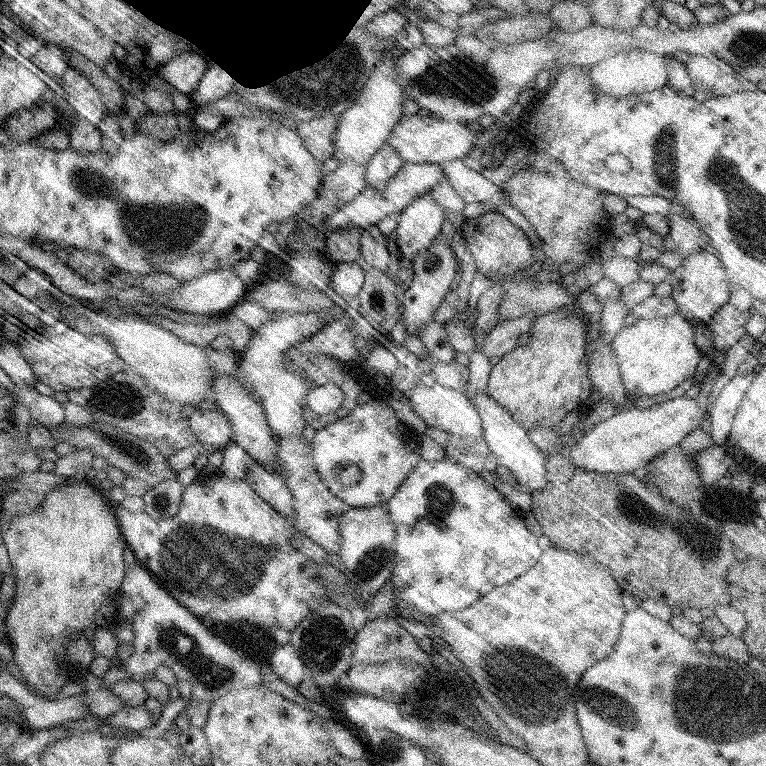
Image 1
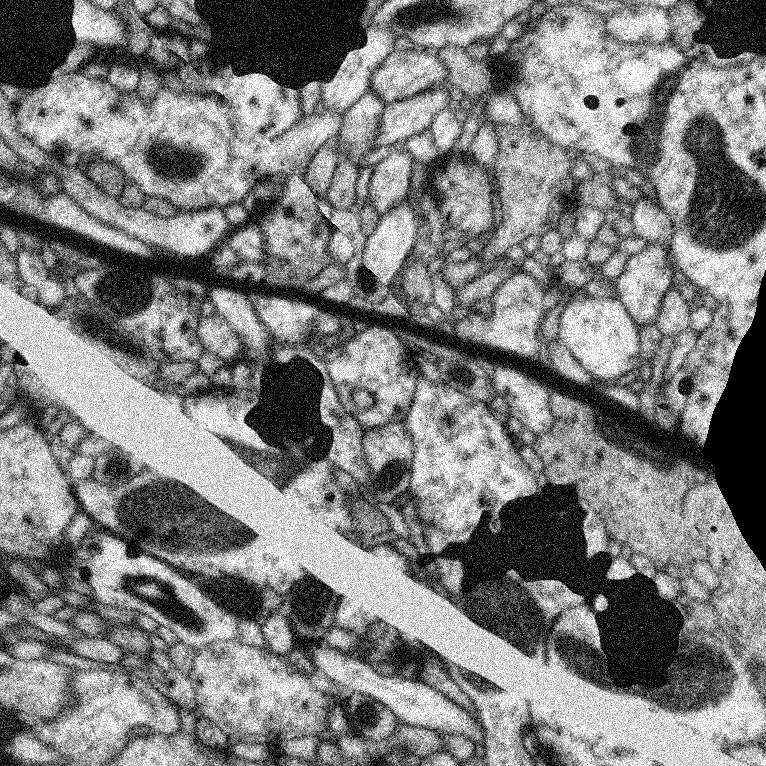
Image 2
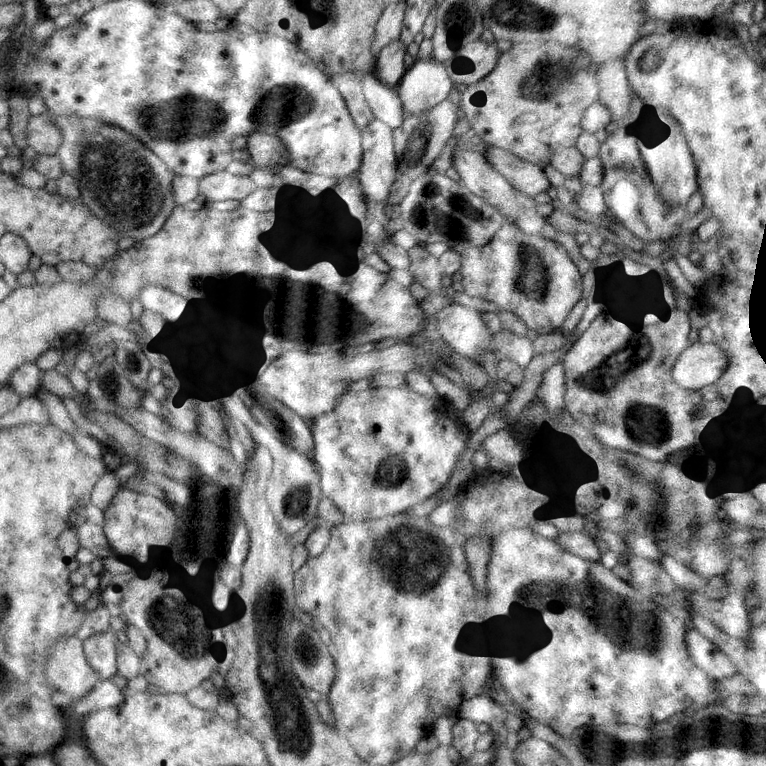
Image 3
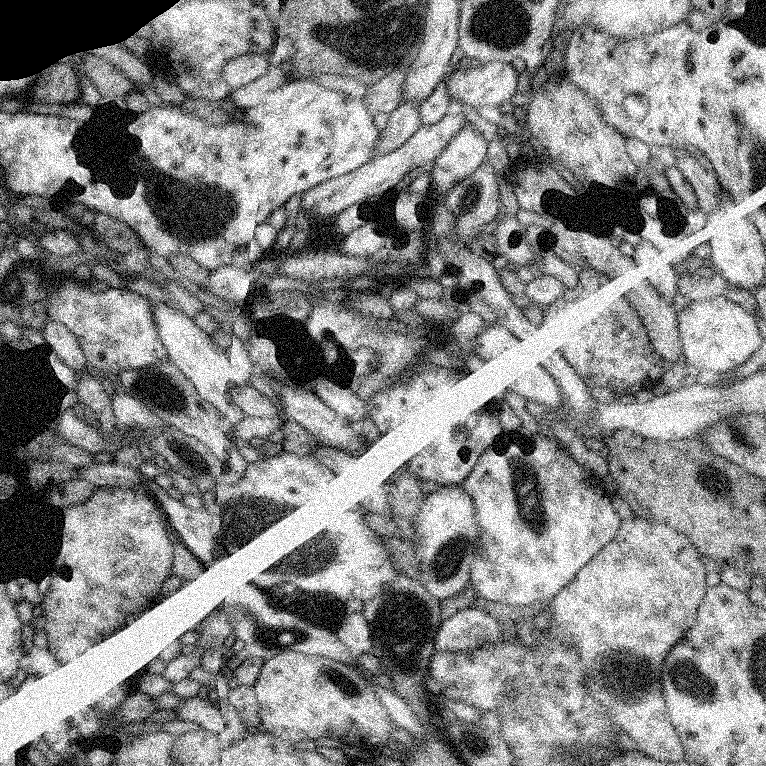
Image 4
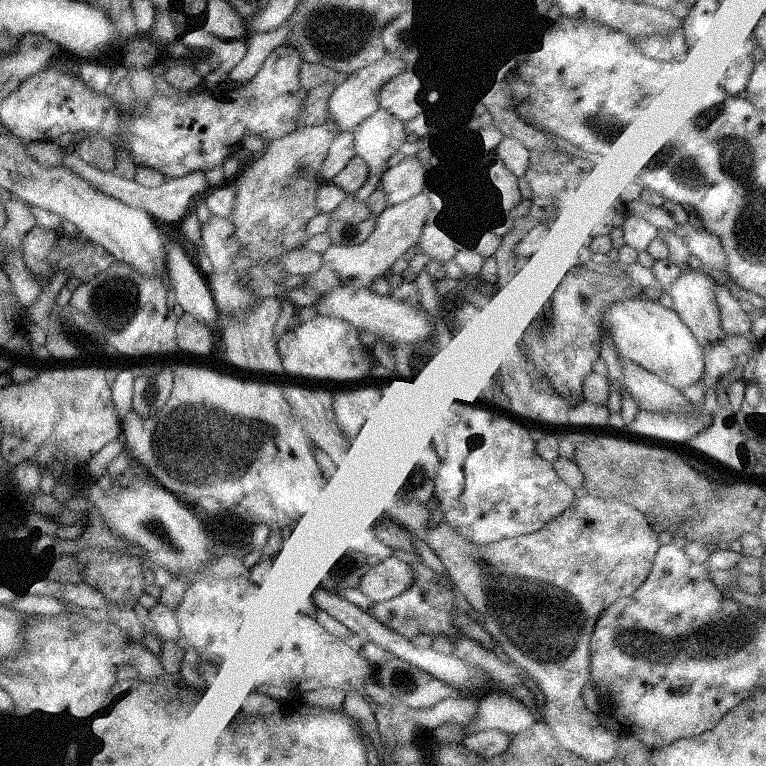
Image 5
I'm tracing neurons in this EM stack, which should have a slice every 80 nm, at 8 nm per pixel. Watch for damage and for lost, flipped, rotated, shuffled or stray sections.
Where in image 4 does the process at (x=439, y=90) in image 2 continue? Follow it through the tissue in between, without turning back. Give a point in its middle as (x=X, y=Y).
(x=376, y=177)

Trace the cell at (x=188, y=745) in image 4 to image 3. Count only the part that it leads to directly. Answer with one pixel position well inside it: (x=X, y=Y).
(x=102, y=649)

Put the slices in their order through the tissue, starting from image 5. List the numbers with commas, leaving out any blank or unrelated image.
5, 2, 1, 4, 3

